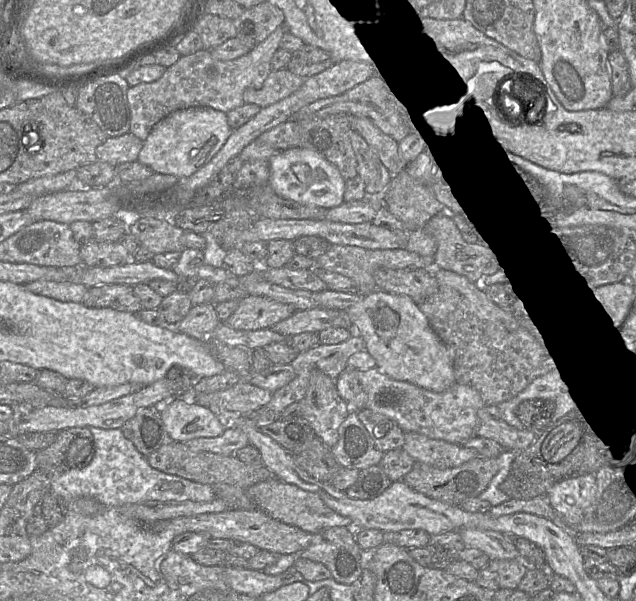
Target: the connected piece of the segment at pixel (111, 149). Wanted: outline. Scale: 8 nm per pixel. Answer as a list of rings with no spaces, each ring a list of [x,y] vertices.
[[[129,131],[121,136],[108,137],[96,148],[96,156],[99,161],[115,166],[138,161],[142,147],[143,141]]]

